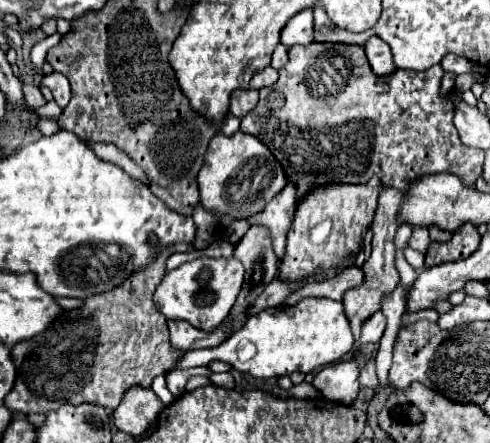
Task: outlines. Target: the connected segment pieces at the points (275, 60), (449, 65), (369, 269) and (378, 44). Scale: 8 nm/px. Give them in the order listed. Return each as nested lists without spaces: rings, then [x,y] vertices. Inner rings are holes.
[[[278,44],[276,50],[274,50],[274,54],[272,54],[270,66],[272,66],[274,70],[280,70],[280,68],[286,64],[286,60],[288,60],[288,50],[286,50],[282,44]]]
[[[446,54],[440,62],[440,66],[446,70],[446,72],[454,72],[454,74],[464,74],[464,72],[470,72],[474,68],[474,64],[464,58],[464,56],[456,56],[456,54]]]
[[[386,186],[384,192],[380,194],[380,208],[376,210],[376,220],[372,224],[372,232],[374,232],[374,236],[372,236],[372,254],[362,266],[364,280],[362,280],[360,286],[350,288],[342,296],[342,304],[344,304],[346,316],[350,320],[350,326],[352,326],[352,332],[354,332],[356,338],[360,338],[360,328],[362,328],[364,320],[368,320],[372,314],[380,312],[382,298],[392,294],[392,290],[400,282],[400,274],[398,274],[396,264],[394,264],[394,256],[396,256],[394,236],[396,236],[396,230],[398,230],[398,220],[396,220],[396,208],[398,206],[400,206],[400,190]]]
[[[372,36],[366,46],[366,56],[368,56],[368,62],[370,62],[370,68],[376,76],[388,76],[396,70],[396,64],[394,64],[394,58],[392,58],[392,50],[390,46],[380,40],[378,36]]]

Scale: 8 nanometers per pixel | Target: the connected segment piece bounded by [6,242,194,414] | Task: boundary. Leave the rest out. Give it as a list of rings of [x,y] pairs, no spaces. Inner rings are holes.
[[[180,242],[162,248],[142,272],[134,272],[110,292],[90,296],[80,308],[62,312],[48,328],[32,340],[12,348],[18,378],[6,404],[12,412],[50,412],[64,404],[80,406],[84,402],[114,410],[124,392],[132,386],[150,388],[152,380],[176,368],[182,350],[170,346],[164,314],[154,306],[152,296],[166,274],[166,260],[174,252],[190,252],[191,244]]]

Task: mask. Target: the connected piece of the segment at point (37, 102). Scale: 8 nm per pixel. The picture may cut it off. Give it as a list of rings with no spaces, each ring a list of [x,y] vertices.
[[[18,76],[18,80],[22,82],[22,90],[24,90],[24,100],[26,100],[26,104],[30,104],[30,106],[44,106],[44,104],[46,104],[46,100],[44,100],[44,96],[40,94],[40,88],[38,88],[38,86],[26,84],[20,76]]]

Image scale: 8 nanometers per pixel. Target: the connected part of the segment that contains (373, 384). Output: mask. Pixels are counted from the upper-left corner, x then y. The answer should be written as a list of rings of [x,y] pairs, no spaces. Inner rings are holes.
[[[370,360],[370,362],[364,364],[364,368],[360,372],[360,384],[368,386],[372,390],[378,388],[378,378],[376,378],[376,372],[374,372],[374,360]]]

